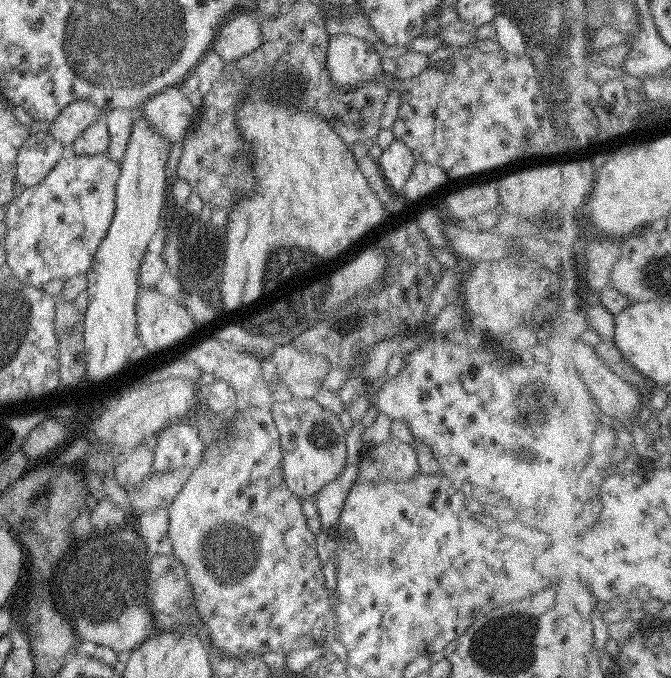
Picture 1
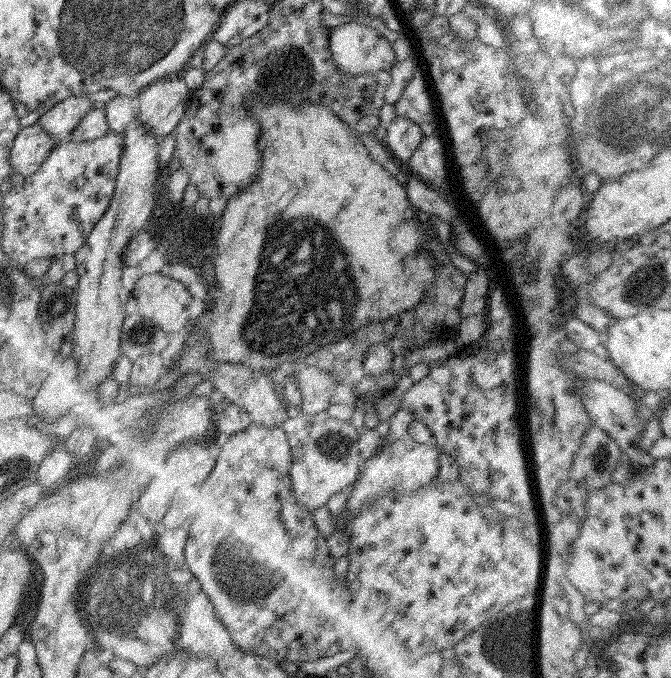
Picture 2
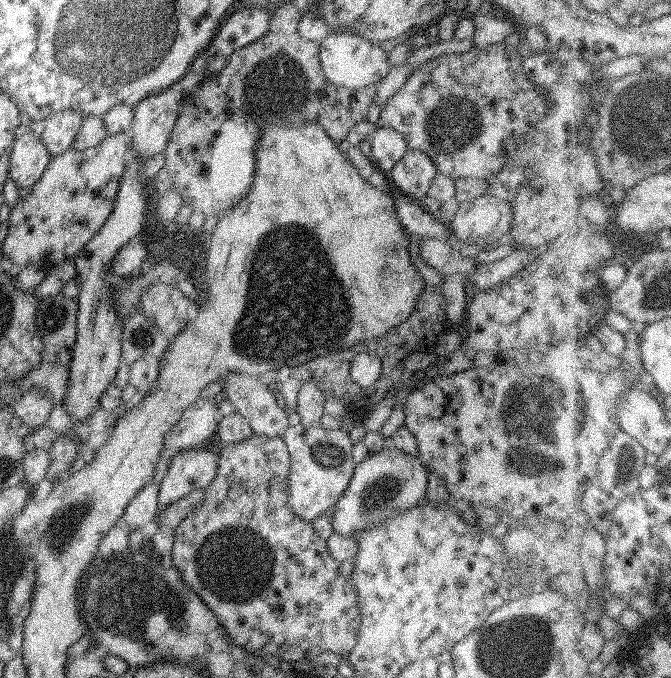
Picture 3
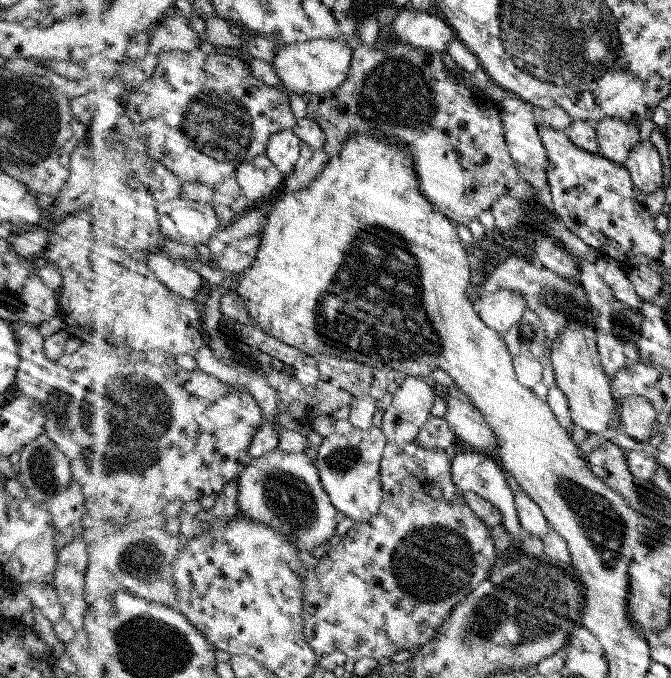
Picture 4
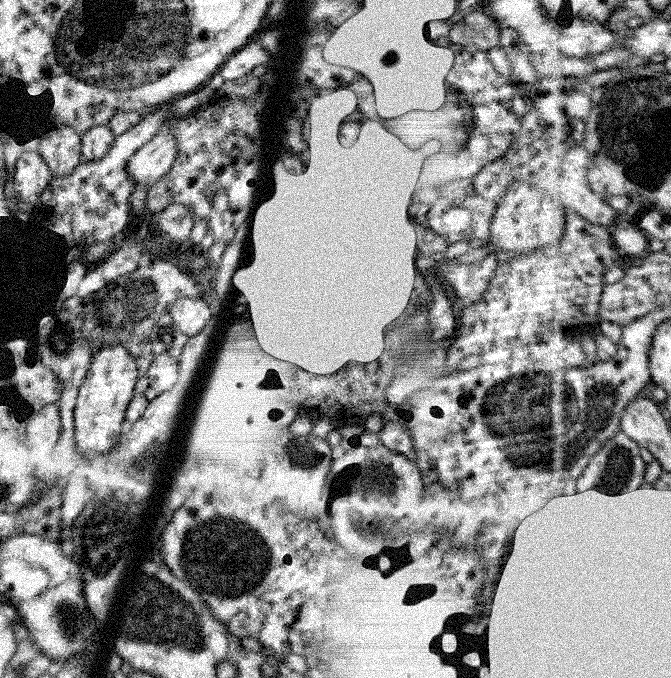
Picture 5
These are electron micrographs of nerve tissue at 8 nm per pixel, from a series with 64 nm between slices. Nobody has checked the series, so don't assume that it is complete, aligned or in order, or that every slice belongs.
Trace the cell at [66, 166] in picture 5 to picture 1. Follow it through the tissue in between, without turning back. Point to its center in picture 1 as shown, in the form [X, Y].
[77, 118]

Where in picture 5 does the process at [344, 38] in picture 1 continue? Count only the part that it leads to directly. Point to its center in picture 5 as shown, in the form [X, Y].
[311, 59]

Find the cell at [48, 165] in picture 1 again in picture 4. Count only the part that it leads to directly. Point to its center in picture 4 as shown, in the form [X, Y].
[643, 164]

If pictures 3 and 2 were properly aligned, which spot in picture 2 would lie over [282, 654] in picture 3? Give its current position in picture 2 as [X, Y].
[297, 656]

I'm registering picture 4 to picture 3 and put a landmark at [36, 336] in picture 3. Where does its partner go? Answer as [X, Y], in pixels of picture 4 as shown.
[634, 336]

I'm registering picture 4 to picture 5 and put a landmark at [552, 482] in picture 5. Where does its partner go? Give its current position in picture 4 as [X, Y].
[102, 484]

